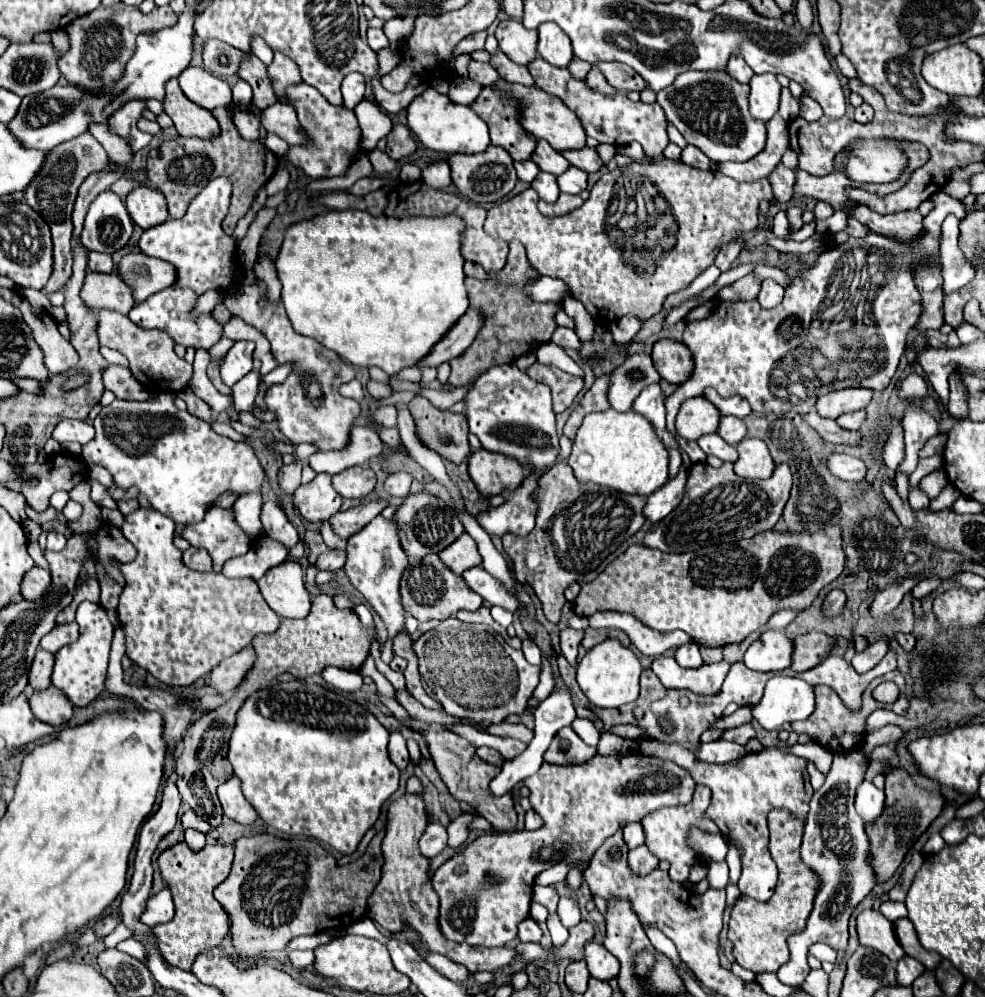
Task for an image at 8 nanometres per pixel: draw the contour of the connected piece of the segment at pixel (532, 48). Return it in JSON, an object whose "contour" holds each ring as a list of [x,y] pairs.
{"contour":[[[505,19],[497,25],[495,37],[499,41],[499,49],[519,65],[527,65],[537,57],[537,31],[525,29],[519,21]]]}

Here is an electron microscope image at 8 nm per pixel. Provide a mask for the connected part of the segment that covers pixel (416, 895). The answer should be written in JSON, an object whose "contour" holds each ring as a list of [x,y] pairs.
{"contour":[[[405,793],[399,799],[391,801],[391,805],[387,809],[387,831],[385,831],[385,839],[381,845],[383,857],[385,857],[383,877],[381,877],[379,885],[375,887],[373,895],[369,897],[367,917],[377,921],[381,927],[385,927],[391,933],[401,931],[403,923],[409,923],[413,929],[419,931],[421,941],[427,947],[427,951],[435,951],[435,953],[441,953],[457,963],[463,963],[473,973],[505,969],[507,965],[511,965],[511,961],[515,961],[515,957],[519,957],[519,953],[515,953],[515,949],[469,947],[469,945],[461,945],[461,943],[451,943],[441,935],[441,931],[437,927],[439,897],[435,895],[429,875],[427,875],[429,861],[417,849],[417,841],[423,835],[427,825],[429,825],[429,813],[425,809],[423,797],[419,793]]]}

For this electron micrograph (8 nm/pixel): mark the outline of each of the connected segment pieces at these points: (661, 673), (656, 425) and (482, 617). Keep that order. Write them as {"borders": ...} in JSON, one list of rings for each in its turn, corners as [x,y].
{"borders":[[[[657,657],[651,665],[655,675],[667,689],[689,689],[699,695],[719,693],[729,667],[729,663],[721,661],[715,665],[701,665],[699,669],[683,669],[675,665],[673,657]]],[[[655,383],[655,385],[645,387],[645,389],[639,393],[639,397],[635,399],[635,403],[633,403],[631,409],[633,409],[635,413],[647,417],[647,421],[651,421],[655,433],[659,433],[659,439],[663,441],[665,447],[677,449],[677,451],[681,453],[681,457],[683,457],[683,465],[691,465],[691,459],[689,459],[689,455],[679,447],[677,437],[675,437],[671,431],[667,431],[663,399],[665,399],[665,397],[663,397],[663,393],[661,393],[661,389],[659,389],[659,383]]],[[[479,607],[477,611],[459,611],[457,617],[461,621],[467,621],[467,623],[485,623],[485,625],[495,625],[495,621],[491,619],[489,615],[489,607]]]]}

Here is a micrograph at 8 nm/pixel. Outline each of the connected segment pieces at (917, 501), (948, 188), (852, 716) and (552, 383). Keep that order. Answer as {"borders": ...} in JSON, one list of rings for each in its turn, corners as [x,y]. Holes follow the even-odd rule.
{"borders":[[[[917,487],[909,493],[909,507],[913,509],[913,511],[921,511],[921,509],[927,509],[929,507],[929,497],[927,495],[923,495]]],[[[969,179],[967,181],[949,181],[943,187],[943,191],[949,193],[951,197],[955,197],[955,199],[963,199],[965,195],[969,195]]],[[[895,669],[895,671],[891,671],[891,673],[887,673],[887,675],[881,675],[881,677],[877,677],[877,679],[873,679],[871,681],[871,685],[865,689],[865,693],[863,693],[863,705],[861,705],[861,709],[859,711],[851,711],[849,707],[845,707],[845,703],[839,699],[839,695],[831,689],[831,687],[827,687],[827,685],[819,685],[819,687],[815,687],[815,713],[811,715],[811,717],[807,717],[805,721],[795,721],[795,723],[791,723],[791,729],[795,731],[795,733],[807,733],[807,735],[811,735],[811,737],[815,737],[823,747],[829,747],[829,735],[853,735],[853,745],[851,747],[857,747],[861,741],[863,741],[863,725],[865,725],[865,719],[867,719],[867,715],[871,713],[871,711],[875,711],[875,709],[879,709],[879,707],[885,707],[885,709],[891,709],[891,711],[895,711],[895,713],[899,713],[899,715],[903,715],[905,711],[907,711],[907,703],[909,703],[909,699],[907,699],[907,693],[905,693],[905,677]],[[883,681],[893,681],[893,683],[897,683],[897,687],[899,687],[899,699],[895,701],[895,703],[881,703],[881,701],[875,701],[873,699],[873,689],[879,685],[879,683],[883,683]]],[[[535,363],[527,369],[527,375],[535,381],[541,381],[545,385],[551,387],[553,391],[553,407],[555,413],[565,411],[573,399],[577,397],[577,393],[583,389],[583,379],[581,377],[573,377],[557,367],[549,367],[549,365],[541,365]]]]}

